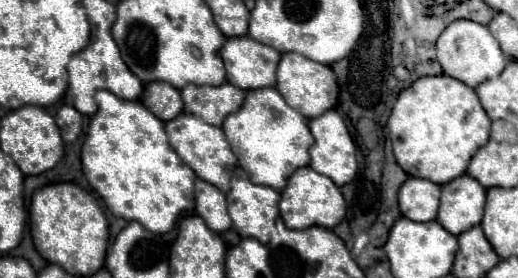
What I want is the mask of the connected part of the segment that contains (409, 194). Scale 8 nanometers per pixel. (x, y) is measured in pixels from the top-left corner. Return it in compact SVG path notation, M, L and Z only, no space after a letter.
M408 177L398 193L402 215L422 223L436 219L438 201L440 201L440 185L428 179Z

